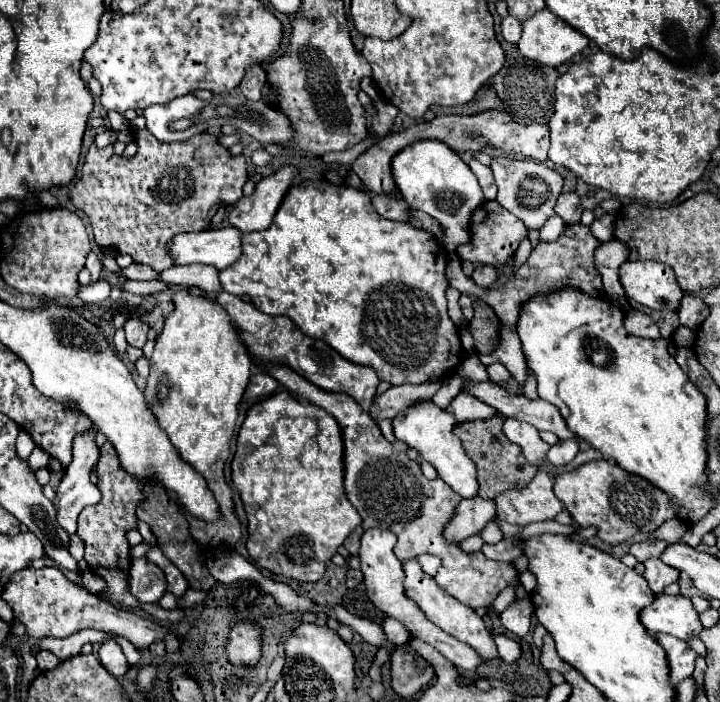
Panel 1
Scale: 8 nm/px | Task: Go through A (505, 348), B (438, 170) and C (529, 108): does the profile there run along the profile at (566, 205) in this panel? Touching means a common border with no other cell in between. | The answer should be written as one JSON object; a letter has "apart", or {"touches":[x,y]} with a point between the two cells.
{"A":"apart","B":"apart","C":"apart"}

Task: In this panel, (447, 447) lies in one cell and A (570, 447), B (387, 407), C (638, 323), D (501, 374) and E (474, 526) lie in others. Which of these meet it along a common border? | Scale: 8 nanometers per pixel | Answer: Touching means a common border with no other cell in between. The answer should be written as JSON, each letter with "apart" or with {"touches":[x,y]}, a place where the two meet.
{"A":"apart","B":{"touches":[410,404]},"C":"apart","D":"apart","E":{"touches":[470,497]}}

